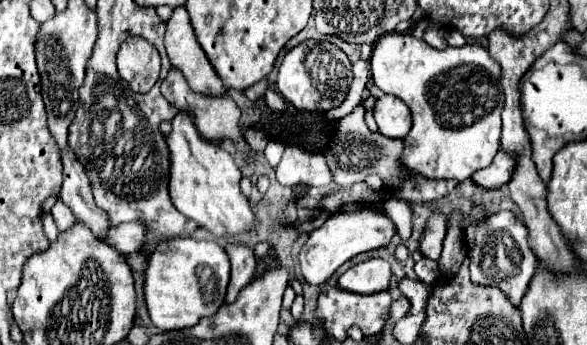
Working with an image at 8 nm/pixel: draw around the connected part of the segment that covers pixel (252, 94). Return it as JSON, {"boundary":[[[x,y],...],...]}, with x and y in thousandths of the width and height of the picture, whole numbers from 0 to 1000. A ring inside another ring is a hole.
{"boundary":[[[446,229],[443,241],[436,241],[436,246],[429,246],[429,252],[422,252],[419,264],[416,264],[416,275],[426,287],[426,293],[436,293],[436,287],[443,287],[446,275],[450,275],[450,264],[457,258],[457,241],[453,241],[453,229]]]}

